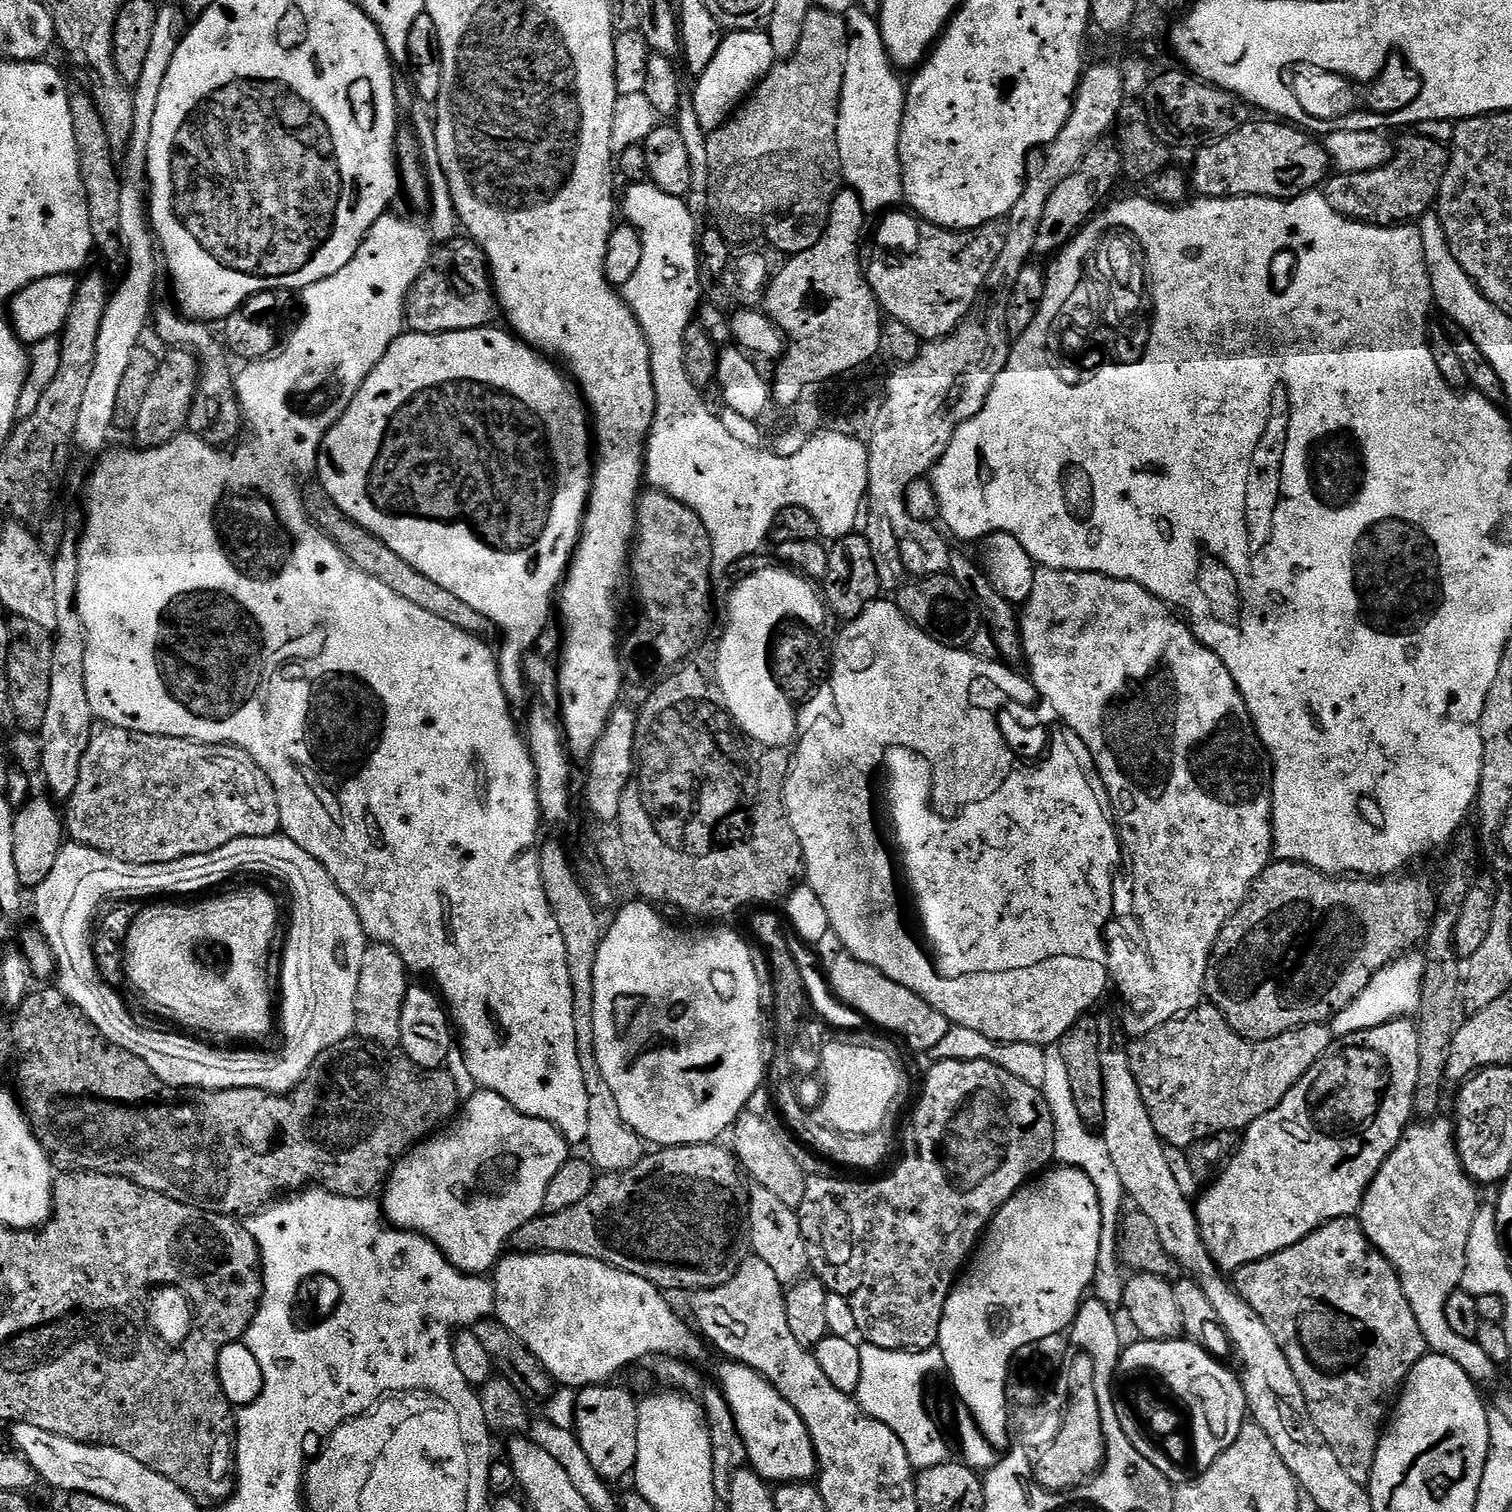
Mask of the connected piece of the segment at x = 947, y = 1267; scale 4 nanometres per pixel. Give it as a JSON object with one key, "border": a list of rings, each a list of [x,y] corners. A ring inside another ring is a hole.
{"border":[[[936,1063],[929,1067],[928,1077],[924,1080],[924,1089],[920,1092],[920,1101],[916,1104],[916,1109],[912,1112],[912,1117],[908,1120],[908,1129],[904,1132],[904,1157],[900,1160],[900,1165],[889,1174],[885,1180],[876,1180],[873,1184],[859,1184],[856,1180],[843,1180],[837,1178],[834,1182],[830,1182],[830,1174],[828,1174],[828,1184],[832,1184],[832,1188],[828,1188],[826,1192],[836,1194],[844,1206],[848,1206],[848,1236],[850,1236],[850,1244],[848,1244],[848,1256],[844,1262],[838,1264],[836,1270],[832,1270],[830,1274],[822,1274],[820,1279],[829,1293],[834,1296],[846,1298],[846,1302],[850,1302],[850,1310],[854,1310],[854,1322],[856,1330],[865,1341],[879,1348],[885,1348],[891,1352],[924,1352],[928,1348],[935,1348],[940,1343],[940,1323],[942,1322],[942,1314],[944,1313],[944,1303],[946,1298],[952,1292],[952,1285],[956,1283],[961,1275],[962,1269],[969,1263],[970,1257],[973,1255],[974,1249],[979,1245],[987,1227],[991,1224],[992,1219],[996,1216],[996,1211],[1000,1209],[1005,1202],[1019,1190],[1029,1183],[1037,1174],[1043,1173],[1045,1169],[1053,1163],[1056,1154],[1056,1131],[1054,1130],[1054,1118],[1050,1114],[1050,1106],[1046,1102],[1043,1091],[1041,1089],[1030,1086],[1026,1082],[1022,1082],[1022,1078],[1014,1078],[1014,1074],[1010,1074],[1002,1066],[994,1065],[992,1068],[939,1068]],[[976,1088],[980,1090],[988,1090],[992,1092],[990,1096],[994,1098],[994,1104],[1004,1104],[1004,1098],[1008,1096],[1010,1102],[1008,1104],[1026,1104],[1028,1114],[1028,1130],[1024,1132],[1026,1140],[1030,1140],[1030,1144],[1034,1144],[1034,1108],[1038,1106],[1038,1154],[1030,1154],[1030,1152],[1022,1152],[1022,1156],[1018,1158],[1020,1162],[1028,1160],[1028,1156],[1034,1156],[1034,1169],[1032,1168],[1008,1168],[1008,1158],[1012,1156],[1010,1152],[1006,1156],[1002,1156],[1002,1160],[998,1162],[998,1170],[970,1170],[968,1166],[968,1112],[970,1112],[970,1104],[974,1104],[976,1098]],[[1012,1098],[1024,1098],[1026,1102],[1012,1102]]]}

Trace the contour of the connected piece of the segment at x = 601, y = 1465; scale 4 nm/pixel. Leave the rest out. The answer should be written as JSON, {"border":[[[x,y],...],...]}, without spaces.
{"border":[[[584,1386],[576,1394],[576,1423],[574,1431],[582,1450],[586,1450],[586,1458],[590,1458],[590,1466],[598,1470],[605,1482],[620,1480],[631,1473],[636,1466],[638,1454],[638,1422],[640,1418],[614,1418],[614,1396],[612,1386]]]}

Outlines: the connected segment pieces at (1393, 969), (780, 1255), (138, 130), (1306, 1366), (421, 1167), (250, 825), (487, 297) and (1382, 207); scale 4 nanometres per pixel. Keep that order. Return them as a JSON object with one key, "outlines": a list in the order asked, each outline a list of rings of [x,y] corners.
{"outlines":[[[[1405,954],[1374,974],[1370,986],[1366,986],[1366,990],[1362,990],[1362,994],[1358,994],[1358,998],[1354,998],[1350,1006],[1346,1006],[1346,1010],[1332,1017],[1330,1027],[1333,1033],[1337,1037],[1349,1036],[1388,1024],[1392,1020],[1411,1017],[1420,1007],[1420,987],[1424,977],[1424,961],[1417,957],[1415,960],[1414,957],[1415,955]]],[[[756,1188],[754,1194],[756,1196],[746,1200],[746,1232],[748,1228],[751,1251],[759,1260],[766,1262],[770,1270],[774,1270],[781,1284],[791,1286],[809,1271],[806,1242],[802,1238],[797,1209],[786,1206],[786,1202],[774,1198],[774,1194],[765,1188]]],[[[164,5],[157,11],[153,37],[150,40],[149,53],[146,54],[145,67],[142,75],[133,87],[134,98],[134,130],[131,132],[131,140],[124,150],[122,158],[120,239],[122,252],[128,255],[128,269],[120,280],[120,285],[115,285],[114,291],[108,297],[106,314],[102,318],[102,326],[98,330],[98,346],[94,354],[94,374],[90,374],[90,382],[86,386],[82,407],[78,410],[78,426],[74,437],[75,447],[85,448],[88,452],[96,452],[108,440],[112,432],[112,423],[117,423],[116,403],[118,402],[118,386],[122,386],[122,374],[126,374],[126,366],[130,366],[130,358],[141,347],[140,335],[144,332],[144,323],[149,323],[154,304],[152,302],[152,290],[156,286],[156,256],[158,260],[158,246],[154,241],[154,234],[150,229],[150,196],[148,193],[147,173],[150,133],[153,129],[154,115],[158,108],[158,97],[162,90],[162,83],[166,78],[166,71],[170,68],[170,62],[177,52],[177,46],[182,39],[182,20],[179,12],[172,6]]],[[[1343,1216],[1327,1220],[1321,1228],[1315,1228],[1309,1236],[1286,1250],[1278,1250],[1258,1262],[1236,1269],[1234,1286],[1242,1286],[1240,1296],[1256,1311],[1258,1318],[1266,1322],[1276,1342],[1286,1346],[1286,1362],[1290,1364],[1294,1378],[1298,1378],[1298,1386],[1302,1386],[1304,1396],[1308,1392],[1328,1390],[1330,1382],[1326,1384],[1324,1378],[1330,1380],[1354,1372],[1372,1372],[1372,1438],[1354,1438],[1354,1452],[1338,1453],[1338,1456],[1350,1456],[1350,1460],[1342,1462],[1342,1466],[1354,1474],[1354,1482],[1367,1485],[1372,1477],[1382,1429],[1397,1399],[1398,1390],[1403,1389],[1412,1367],[1429,1351],[1427,1342],[1422,1338],[1422,1330],[1418,1330],[1418,1318],[1414,1318],[1414,1310],[1410,1310],[1410,1302],[1406,1302],[1400,1275],[1368,1241],[1359,1219]]],[[[476,1090],[469,1100],[467,1097],[463,1101],[458,1115],[443,1131],[409,1148],[396,1163],[382,1188],[383,1215],[389,1225],[418,1232],[437,1244],[441,1254],[460,1271],[491,1273],[501,1259],[499,1256],[504,1244],[506,1248],[518,1226],[541,1215],[546,1186],[550,1186],[550,1178],[554,1178],[570,1158],[568,1151],[568,1141],[550,1122],[516,1112],[514,1106],[498,1094]]],[[[100,726],[93,731],[86,754],[82,758],[82,766],[78,770],[78,786],[74,786],[72,797],[66,801],[66,832],[71,843],[93,848],[110,858],[118,858],[118,862],[141,866],[147,866],[147,864],[162,866],[166,862],[174,862],[198,854],[209,856],[211,852],[223,850],[226,842],[234,842],[238,838],[247,836],[250,838],[275,836],[280,831],[280,807],[276,791],[270,778],[266,778],[266,774],[256,765],[254,758],[250,758],[250,754],[246,754],[232,744],[203,744],[197,740],[170,738],[158,734],[138,734],[111,726]]],[[[455,238],[441,243],[426,262],[422,274],[412,283],[404,305],[404,319],[413,332],[422,334],[442,334],[443,332],[465,332],[475,328],[487,328],[498,316],[496,290],[492,287],[492,274],[484,252],[471,238]]],[[[1404,136],[1400,141],[1395,141],[1392,159],[1378,166],[1378,170],[1333,175],[1323,185],[1322,199],[1330,202],[1330,206],[1338,214],[1342,214],[1347,220],[1357,220],[1359,224],[1373,224],[1375,228],[1411,225],[1437,203],[1440,183],[1448,165],[1448,153],[1449,149],[1445,145],[1443,148],[1438,141],[1431,140],[1428,136]]]]}

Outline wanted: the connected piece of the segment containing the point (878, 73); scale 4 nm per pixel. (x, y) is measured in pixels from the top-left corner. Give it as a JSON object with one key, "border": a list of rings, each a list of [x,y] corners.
{"border":[[[854,7],[846,14],[846,19],[850,59],[838,118],[840,171],[843,183],[851,191],[868,196],[868,204],[884,206],[884,200],[904,194],[904,175],[900,173],[900,127],[906,88],[896,77],[897,69],[889,57],[877,17]]]}

